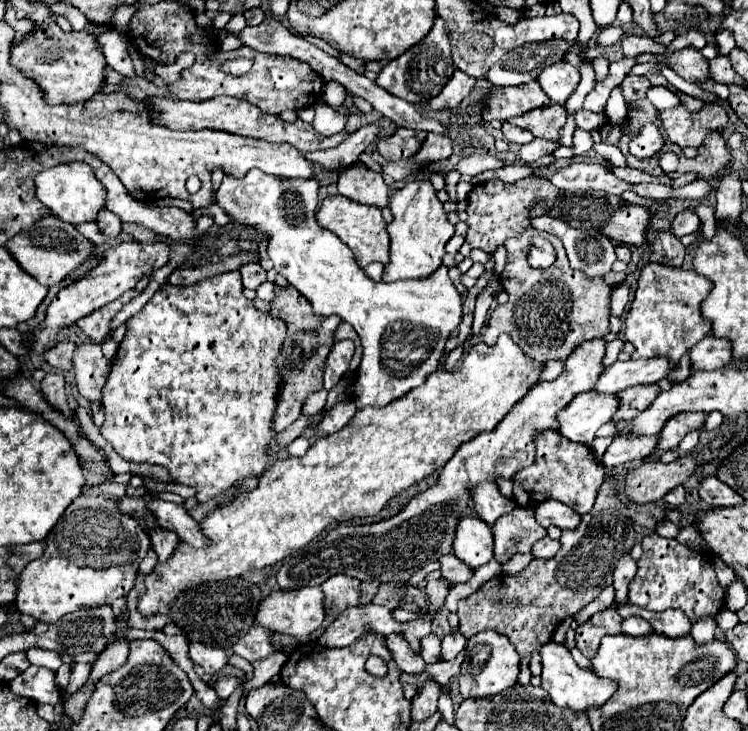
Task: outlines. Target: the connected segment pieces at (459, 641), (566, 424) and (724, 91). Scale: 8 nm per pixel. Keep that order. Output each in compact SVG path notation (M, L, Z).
M457 631L453 635L445 635L441 643L441 659L453 659L459 651L463 651L467 645L467 639Z
M595 391L579 393L567 407L557 413L557 433L569 441L591 445L595 431L609 423L617 409L617 395L601 395Z
M707 81L707 83L703 85L703 89L705 89L705 91L711 91L711 93L715 93L719 99L727 99L727 97L729 97L729 85L727 85L727 83Z

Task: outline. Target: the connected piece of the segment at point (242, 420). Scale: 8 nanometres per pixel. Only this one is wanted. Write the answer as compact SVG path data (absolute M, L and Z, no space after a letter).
M229 271L215 275L211 279L199 281L189 287L173 287L171 283L161 285L161 289L145 303L141 313L133 315L127 321L127 333L123 341L119 343L119 349L113 357L113 367L107 377L107 383L103 387L103 413L105 413L105 423L101 427L101 435L115 447L115 451L131 461L131 463L151 463L151 465L161 465L169 471L171 479L175 483L195 487L195 499L199 503L207 503L215 497L219 497L223 491L231 489L233 485L245 481L245 479L259 479L267 467L271 465L271 455L269 455L269 445L275 439L277 431L273 429L273 415L277 409L277 399L283 387L283 377L281 369L277 365L277 357L281 355L283 341L287 337L287 325L281 323L281 319L275 319L271 315L261 313L259 309L253 307L253 303L243 297L243 283L239 271Z

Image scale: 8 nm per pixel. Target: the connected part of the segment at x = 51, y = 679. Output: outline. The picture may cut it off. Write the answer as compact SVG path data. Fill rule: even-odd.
M31 665L27 671L23 671L19 677L15 677L9 683L11 691L33 699L35 703L49 703L55 707L63 705L63 695L59 687L55 685L55 673L45 669L45 667L35 667Z

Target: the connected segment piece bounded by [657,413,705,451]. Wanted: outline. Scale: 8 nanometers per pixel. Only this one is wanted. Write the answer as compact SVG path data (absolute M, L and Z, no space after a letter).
M677 413L673 415L665 427L659 433L659 441L657 441L657 449L661 451L669 451L675 449L681 439L691 431L691 429L701 429L705 421L705 415L697 415L697 413Z

